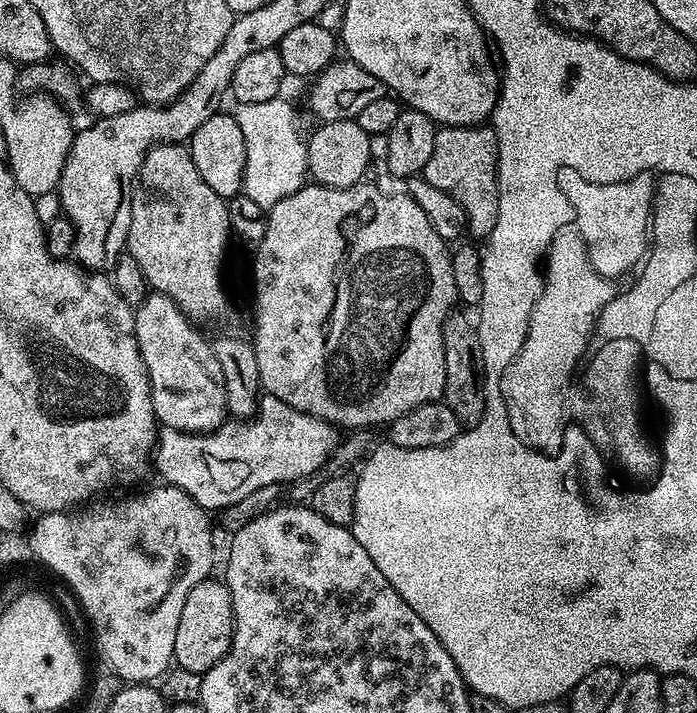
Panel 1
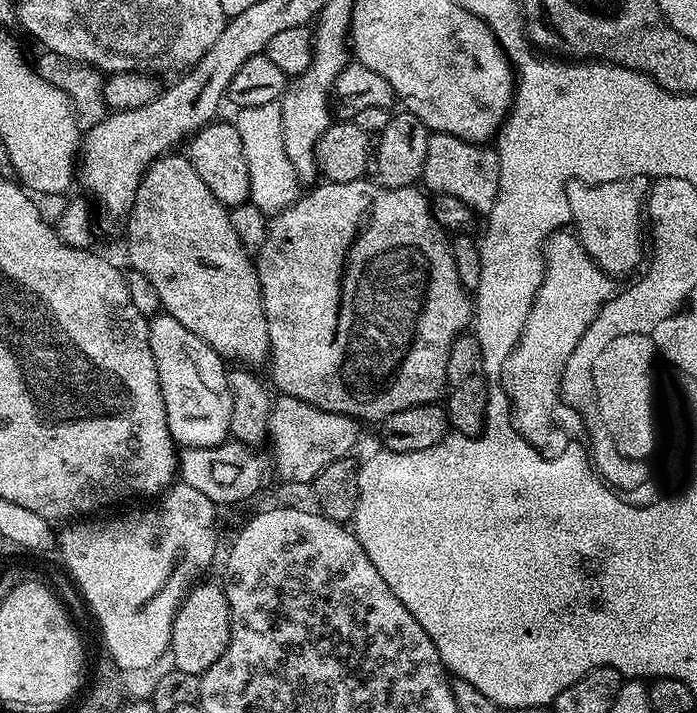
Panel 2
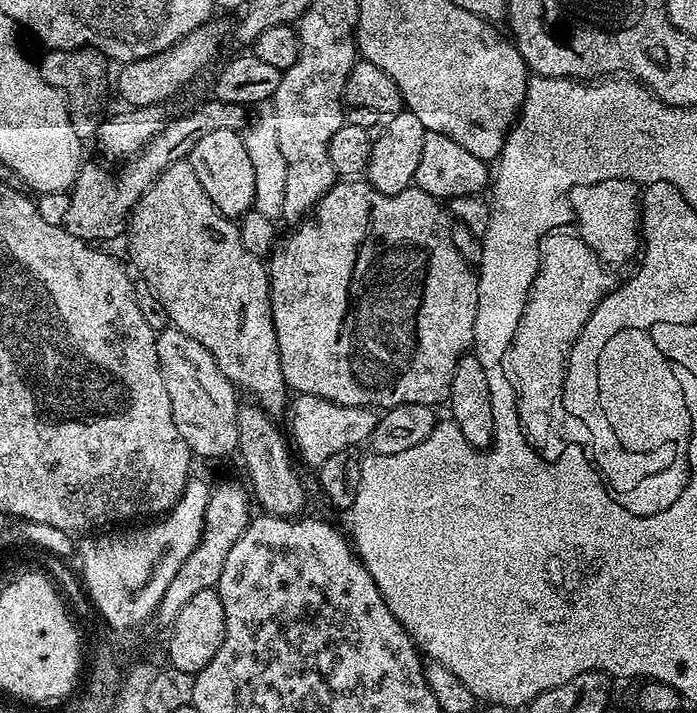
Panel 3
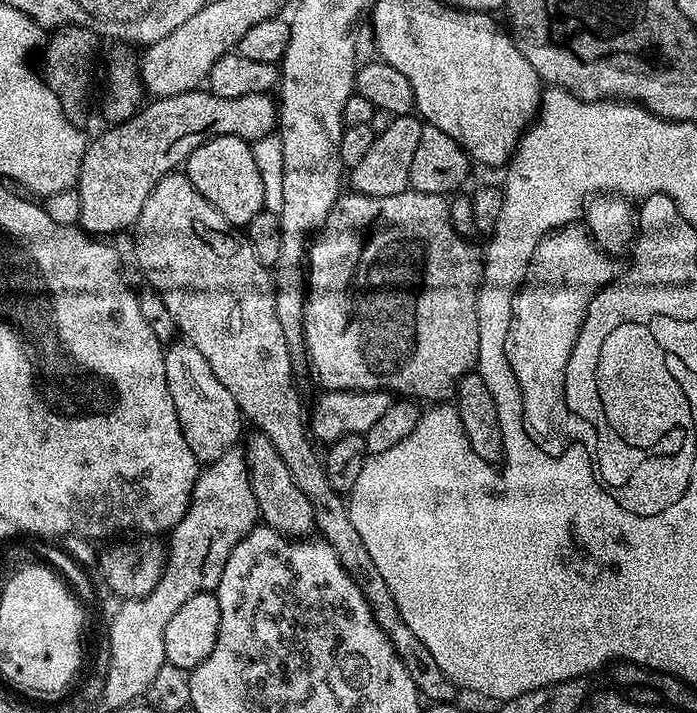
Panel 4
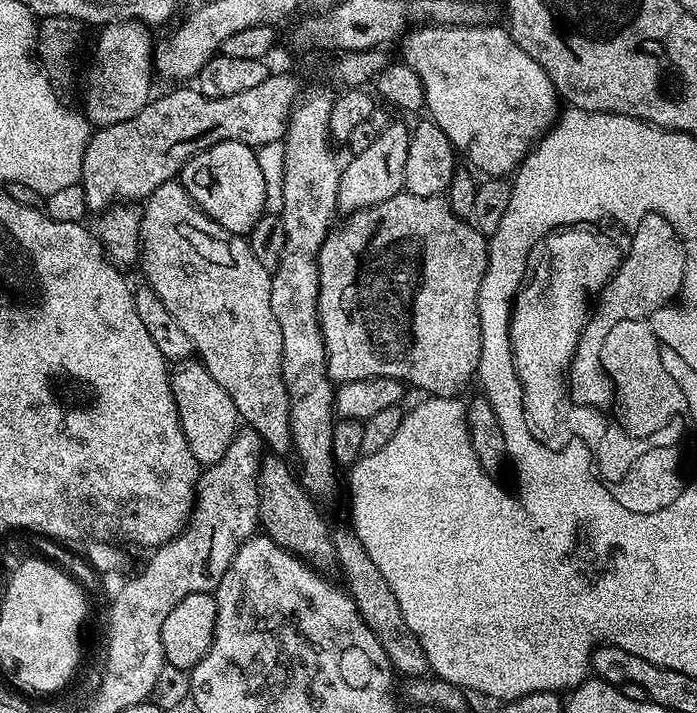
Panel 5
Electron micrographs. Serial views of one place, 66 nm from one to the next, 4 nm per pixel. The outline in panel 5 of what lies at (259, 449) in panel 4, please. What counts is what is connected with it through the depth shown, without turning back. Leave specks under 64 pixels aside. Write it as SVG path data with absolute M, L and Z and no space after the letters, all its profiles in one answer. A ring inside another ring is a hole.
M268 454L261 459L258 470L258 502L260 503L260 523L263 535L268 536L278 546L282 546L291 556L309 564L317 570L335 569L336 551L332 541L332 528L324 521L322 513L316 509L317 501L308 495L300 483L293 465L287 464L280 454Z

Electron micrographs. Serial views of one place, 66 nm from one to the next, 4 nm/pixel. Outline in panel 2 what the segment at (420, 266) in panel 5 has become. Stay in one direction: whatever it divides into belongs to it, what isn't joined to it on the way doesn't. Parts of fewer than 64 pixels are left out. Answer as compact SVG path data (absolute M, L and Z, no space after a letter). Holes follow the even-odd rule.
M365 178L362 180L355 180L354 182L338 182L333 184L331 182L320 182L311 190L297 198L288 208L271 217L268 225L268 233L266 234L266 242L262 242L260 251L255 253L254 263L256 265L256 273L258 274L258 282L262 290L262 306L264 307L264 314L266 316L266 330L270 332L270 350L268 355L270 357L270 365L272 364L272 380L271 383L276 383L275 391L285 396L293 396L307 404L318 406L322 410L330 410L334 414L346 414L353 416L357 422L365 422L364 420L376 420L375 422L383 422L387 416L394 414L398 410L406 410L413 408L419 404L435 404L445 395L446 385L448 379L446 378L446 362L450 358L450 348L459 336L465 331L464 328L473 323L474 320L474 300L470 295L469 289L462 286L462 282L458 276L458 269L454 266L454 254L452 253L452 245L450 243L449 233L445 232L444 227L436 221L432 213L432 205L429 197L425 195L419 187L413 186L411 188L385 188L379 182L373 182L371 179Z

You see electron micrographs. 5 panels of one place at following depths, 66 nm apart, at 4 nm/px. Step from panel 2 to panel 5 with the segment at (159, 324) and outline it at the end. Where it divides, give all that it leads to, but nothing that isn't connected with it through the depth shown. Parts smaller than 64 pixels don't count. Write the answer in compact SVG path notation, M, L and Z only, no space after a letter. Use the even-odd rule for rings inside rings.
M199 362L177 363L170 379L174 402L178 406L178 418L182 426L182 434L186 434L186 442L190 446L194 458L201 466L217 464L222 458L222 454L226 454L226 446L230 446L230 442L238 431L236 407L234 402L230 402L230 394L226 394L226 390L222 390L222 386L218 386L218 382L214 382L214 378L210 378L210 370L206 370Z

